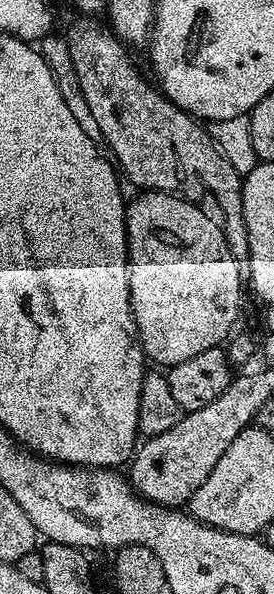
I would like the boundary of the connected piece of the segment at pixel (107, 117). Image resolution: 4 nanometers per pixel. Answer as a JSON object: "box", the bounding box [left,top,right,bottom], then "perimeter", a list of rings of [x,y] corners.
{"box":[66,16,250,260],"perimeter":[[[77,16],[66,26],[66,46],[70,49],[70,62],[74,65],[74,74],[78,77],[78,86],[82,89],[82,98],[90,109],[93,129],[102,133],[101,141],[106,141],[105,149],[114,153],[113,161],[124,175],[125,181],[139,186],[139,191],[165,190],[177,192],[182,196],[195,196],[201,190],[207,190],[214,197],[218,210],[222,213],[220,225],[226,231],[226,239],[235,258],[242,260],[250,253],[248,228],[244,224],[244,196],[242,195],[243,175],[228,164],[228,160],[218,150],[217,144],[210,139],[210,131],[193,114],[187,114],[171,102],[161,89],[149,86],[142,79],[140,71],[129,58],[127,47],[114,37],[105,25],[102,26],[92,16]]]}

